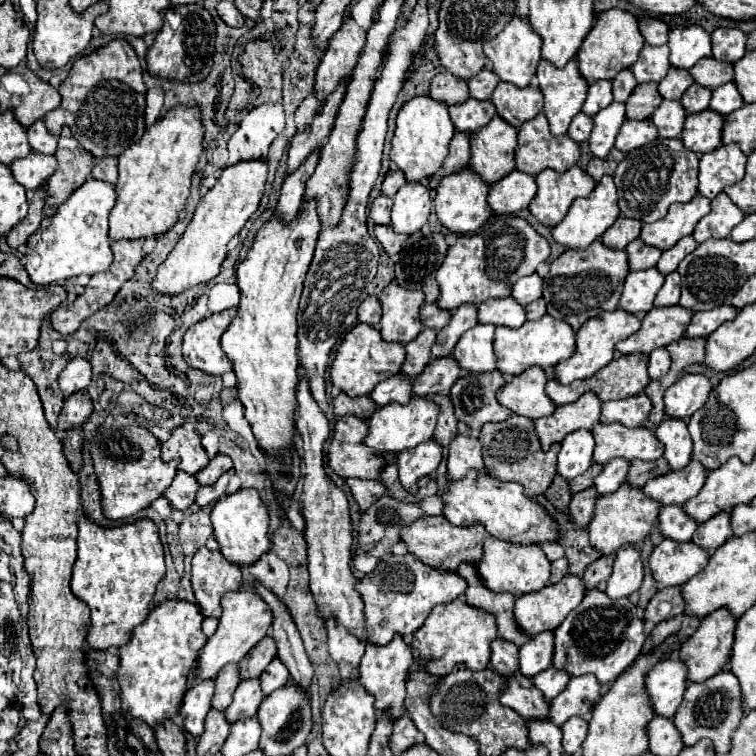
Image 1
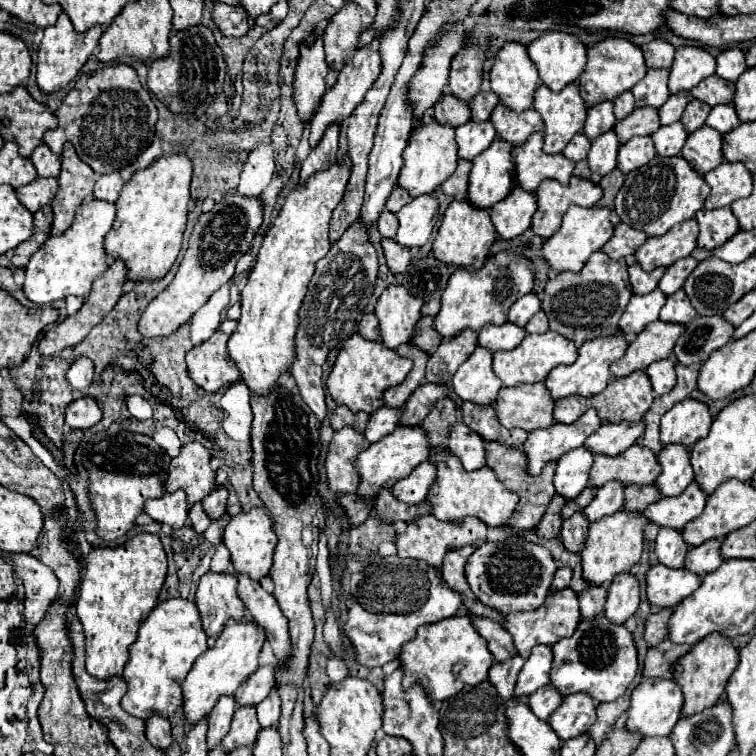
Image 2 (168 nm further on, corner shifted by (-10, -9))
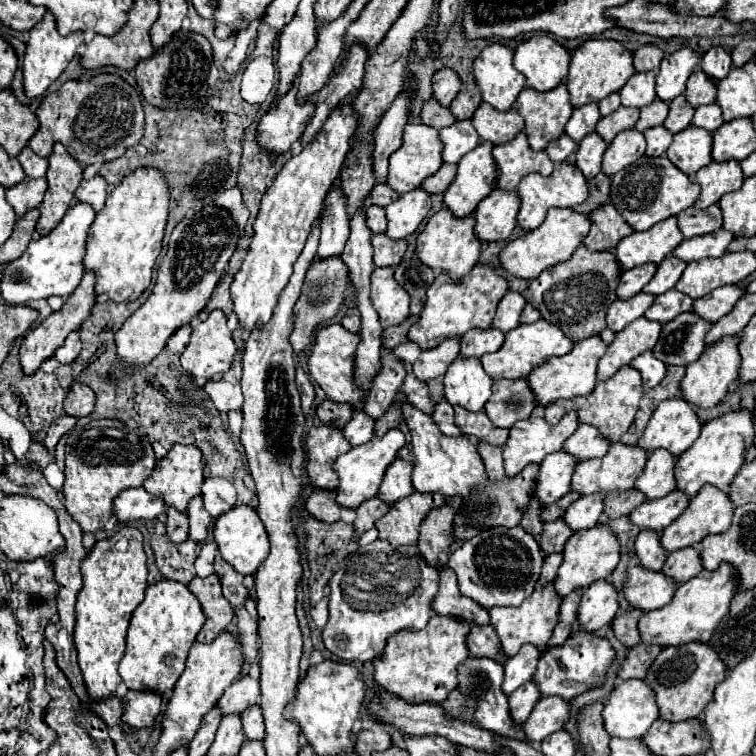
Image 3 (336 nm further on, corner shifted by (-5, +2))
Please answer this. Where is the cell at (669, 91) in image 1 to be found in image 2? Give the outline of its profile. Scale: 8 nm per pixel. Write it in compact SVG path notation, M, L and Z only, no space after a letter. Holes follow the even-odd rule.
M680 93L680 95L670 95L670 99L658 109L658 115L660 115L660 125L672 125L676 121L680 121L682 113L684 113L684 107L686 107L688 99L686 99L686 93Z

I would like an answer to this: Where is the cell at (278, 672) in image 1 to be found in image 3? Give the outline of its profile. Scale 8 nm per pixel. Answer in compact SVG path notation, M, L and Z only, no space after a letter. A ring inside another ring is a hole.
M259 704L247 708L241 714L241 720L243 720L243 728L245 728L247 740L263 740L265 724L263 724L263 708Z

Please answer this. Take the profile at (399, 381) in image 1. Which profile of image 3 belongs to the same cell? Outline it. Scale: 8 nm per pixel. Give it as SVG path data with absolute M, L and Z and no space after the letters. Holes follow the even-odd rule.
M359 410L353 414L349 424L343 428L343 434L347 436L347 440L351 440L353 446L359 446L371 440L371 436L375 434L375 420L367 416L363 410Z

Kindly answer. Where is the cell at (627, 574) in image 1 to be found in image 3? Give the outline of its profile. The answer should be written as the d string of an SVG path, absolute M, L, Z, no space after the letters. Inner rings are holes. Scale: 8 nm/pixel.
M597 580L591 588L583 590L579 604L579 626L591 630L599 630L605 624L613 622L619 610L619 594L617 588L607 580Z

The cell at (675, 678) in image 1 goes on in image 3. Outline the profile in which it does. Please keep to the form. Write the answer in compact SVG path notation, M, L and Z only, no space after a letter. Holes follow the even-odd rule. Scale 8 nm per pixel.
M625 680L603 708L605 730L617 738L639 738L659 718L659 704L645 680Z

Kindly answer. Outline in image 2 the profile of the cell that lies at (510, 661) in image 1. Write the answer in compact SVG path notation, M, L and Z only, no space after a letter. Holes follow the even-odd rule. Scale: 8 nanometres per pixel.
M460 609L458 615L470 617L470 621L474 623L474 629L488 641L490 653L494 655L496 661L504 661L504 659L510 659L512 655L516 655L516 647L512 643L512 637L508 635L508 631L500 623L496 623L488 617L482 617L482 615L474 615L468 609Z

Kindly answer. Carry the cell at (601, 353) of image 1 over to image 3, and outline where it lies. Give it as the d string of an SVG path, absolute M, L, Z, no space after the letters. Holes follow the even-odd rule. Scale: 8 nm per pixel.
M595 334L595 336L589 336L587 340L577 342L569 354L551 356L551 360L547 358L545 362L541 362L531 372L531 376L527 376L527 382L537 396L537 404L547 406L559 398L575 398L575 396L591 394L597 384L597 362L607 352L607 348L609 348L609 344L605 344L601 340L601 336Z

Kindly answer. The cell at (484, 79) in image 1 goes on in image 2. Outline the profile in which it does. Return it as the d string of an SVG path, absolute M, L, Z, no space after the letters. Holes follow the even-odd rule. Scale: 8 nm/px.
M480 91L470 103L470 113L472 113L472 121L488 121L490 119L490 113L492 109L498 105L498 97L492 93L492 91Z

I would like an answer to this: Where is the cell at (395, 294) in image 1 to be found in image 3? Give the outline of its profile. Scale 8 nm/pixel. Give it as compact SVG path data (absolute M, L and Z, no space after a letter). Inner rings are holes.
M375 268L371 274L371 304L383 328L397 326L409 316L409 294L393 278L391 268Z

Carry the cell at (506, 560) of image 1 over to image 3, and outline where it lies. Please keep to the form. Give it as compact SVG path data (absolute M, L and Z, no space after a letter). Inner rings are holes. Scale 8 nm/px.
M497 526L459 544L459 548L449 556L449 568L457 574L459 590L489 610L493 606L519 606L527 600L535 590L543 560L545 552L521 526Z

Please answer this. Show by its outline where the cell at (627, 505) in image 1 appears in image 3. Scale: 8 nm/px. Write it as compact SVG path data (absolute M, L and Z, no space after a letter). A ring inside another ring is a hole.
M597 524L589 530L577 530L565 544L563 550L563 564L559 568L559 576L555 578L555 588L559 596L567 596L573 590L579 588L589 588L595 580L609 578L615 566L619 564L621 558L621 548L617 534L607 526L607 524Z

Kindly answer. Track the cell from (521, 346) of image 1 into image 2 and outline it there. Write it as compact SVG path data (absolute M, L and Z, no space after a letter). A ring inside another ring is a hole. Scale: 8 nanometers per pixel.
M546 331L542 335L526 335L522 343L512 351L496 351L492 369L500 377L504 387L516 387L522 383L544 381L550 369L554 369L556 365L572 365L576 357L578 357L576 345L570 339L556 335L552 331Z

